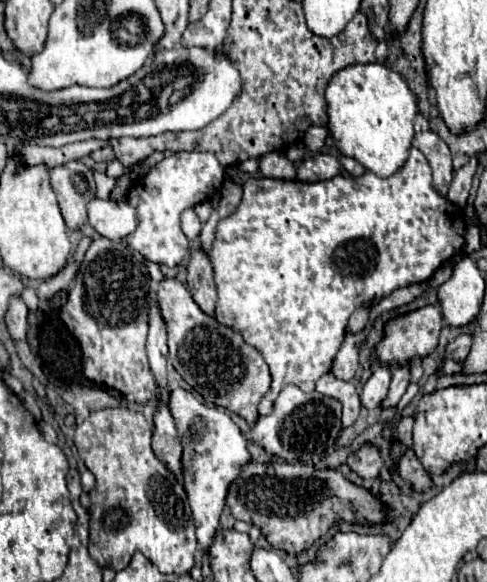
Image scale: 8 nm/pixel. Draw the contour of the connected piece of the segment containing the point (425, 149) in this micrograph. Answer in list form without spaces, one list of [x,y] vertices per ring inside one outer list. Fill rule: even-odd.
[[[432,130],[416,132],[414,138],[412,138],[412,146],[418,148],[426,156],[426,160],[428,160],[428,164],[432,168],[432,178],[434,178],[432,186],[436,188],[436,192],[440,196],[446,196],[448,186],[450,186],[452,176],[454,176],[448,146]]]

